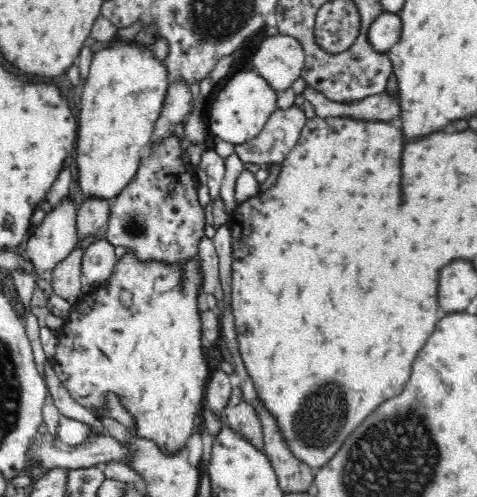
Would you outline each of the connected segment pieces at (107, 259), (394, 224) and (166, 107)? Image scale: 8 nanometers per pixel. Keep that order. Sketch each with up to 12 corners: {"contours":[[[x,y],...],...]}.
{"contours":[[[102,239],[84,252],[81,272],[90,286],[106,281],[117,262]],[[307,119],[237,203],[238,350],[322,468],[438,322],[401,128]],[[169,83],[159,117],[182,122],[190,110],[191,89]]]}

